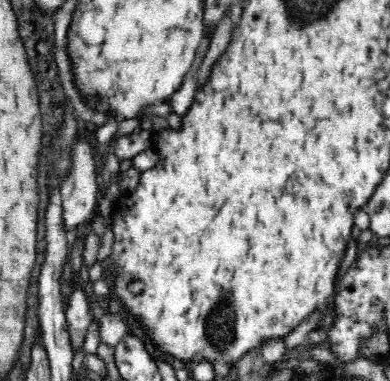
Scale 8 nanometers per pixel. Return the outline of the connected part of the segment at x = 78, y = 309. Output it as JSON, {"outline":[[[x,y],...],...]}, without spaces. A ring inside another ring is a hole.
{"outline":[[[81,286],[71,293],[69,305],[66,307],[66,319],[69,336],[71,336],[71,346],[74,353],[83,348],[83,341],[92,322],[90,302],[88,301]]]}

